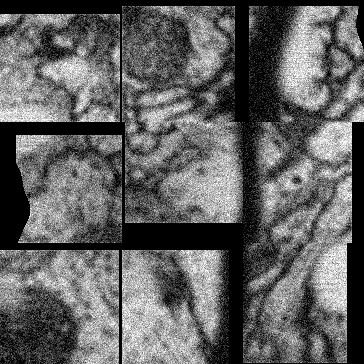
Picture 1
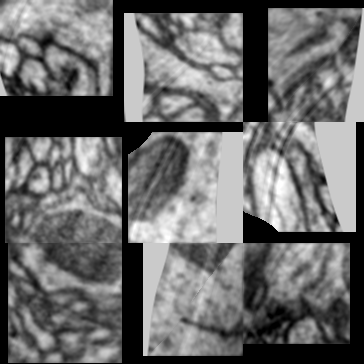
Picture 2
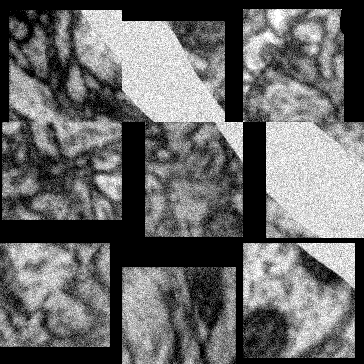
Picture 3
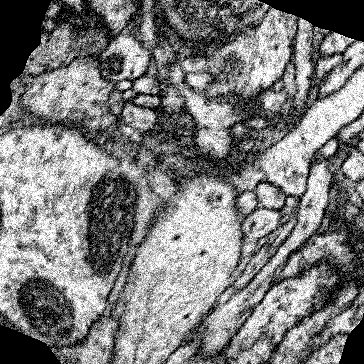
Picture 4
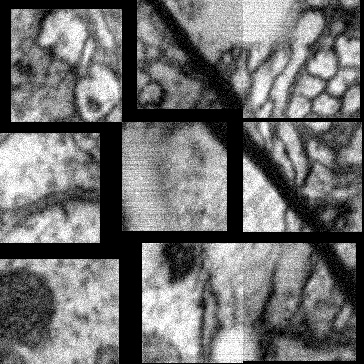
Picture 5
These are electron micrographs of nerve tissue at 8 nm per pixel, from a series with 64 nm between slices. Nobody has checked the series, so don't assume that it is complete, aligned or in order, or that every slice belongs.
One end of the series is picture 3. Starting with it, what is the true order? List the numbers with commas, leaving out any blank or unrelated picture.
3, 4, 5, 1, 2

